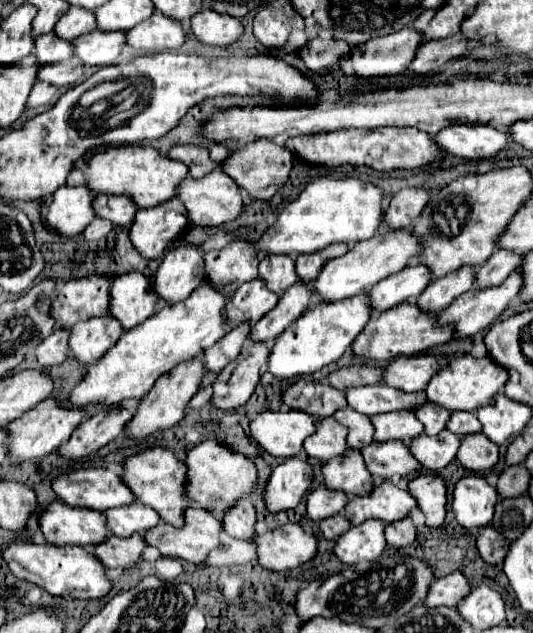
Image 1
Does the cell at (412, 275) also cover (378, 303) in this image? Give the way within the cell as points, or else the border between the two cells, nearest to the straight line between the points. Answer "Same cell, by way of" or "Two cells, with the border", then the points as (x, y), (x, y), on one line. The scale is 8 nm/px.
Same cell, by way of (395, 295)

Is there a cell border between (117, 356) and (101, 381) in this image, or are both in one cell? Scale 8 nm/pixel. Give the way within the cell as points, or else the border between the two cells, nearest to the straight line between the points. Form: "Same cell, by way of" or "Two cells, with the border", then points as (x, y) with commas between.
Same cell, by way of (111, 371)

